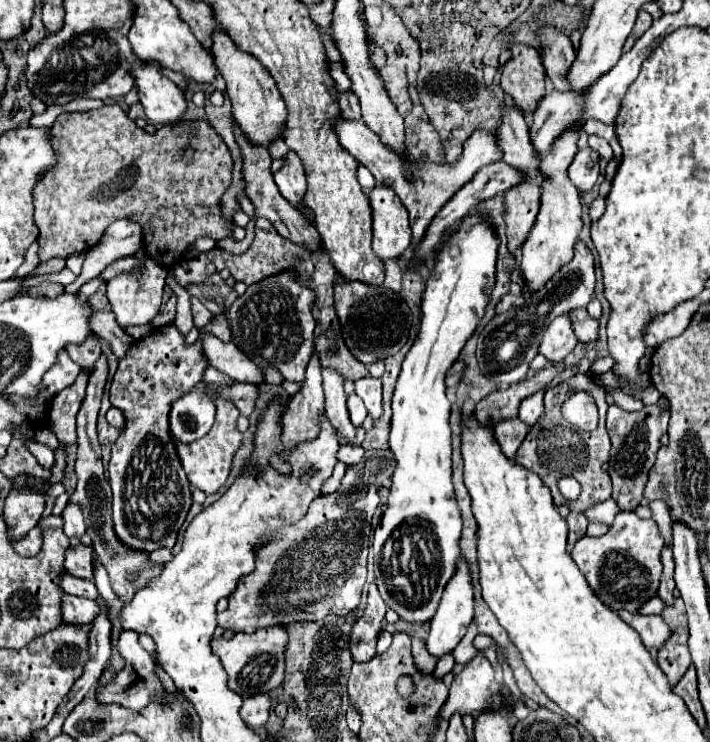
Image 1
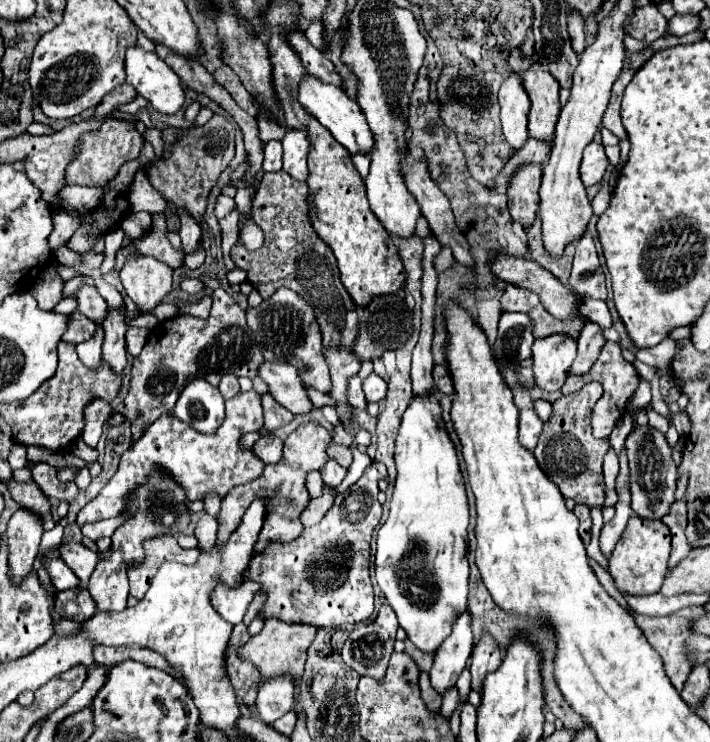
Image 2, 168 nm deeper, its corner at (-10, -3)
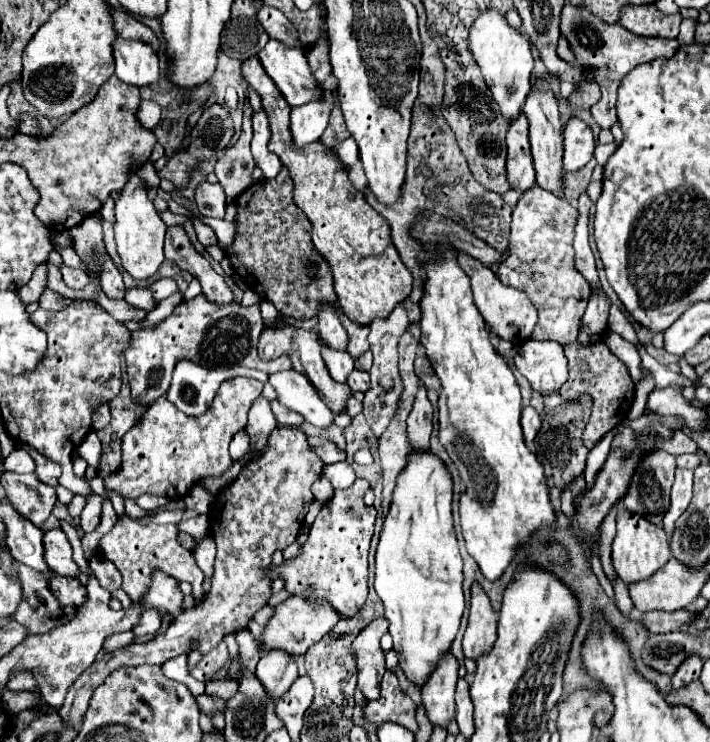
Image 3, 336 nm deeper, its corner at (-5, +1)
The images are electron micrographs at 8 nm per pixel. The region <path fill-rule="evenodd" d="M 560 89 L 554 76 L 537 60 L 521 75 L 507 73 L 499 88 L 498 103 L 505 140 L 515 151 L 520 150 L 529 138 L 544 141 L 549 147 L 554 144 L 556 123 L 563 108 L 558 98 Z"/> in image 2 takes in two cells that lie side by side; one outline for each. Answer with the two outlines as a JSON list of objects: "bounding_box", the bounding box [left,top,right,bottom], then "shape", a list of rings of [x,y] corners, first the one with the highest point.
[{"bounding_box":[521,60,563,147],"shape":[[[537,60],[521,75],[531,102],[528,113],[529,138],[544,141],[551,147],[554,144],[556,123],[563,108],[558,98],[561,86]]]},{"bounding_box":[498,73,531,151],"shape":[[[507,73],[499,88],[498,103],[505,140],[518,151],[529,139],[528,113],[531,106],[522,75]]]}]

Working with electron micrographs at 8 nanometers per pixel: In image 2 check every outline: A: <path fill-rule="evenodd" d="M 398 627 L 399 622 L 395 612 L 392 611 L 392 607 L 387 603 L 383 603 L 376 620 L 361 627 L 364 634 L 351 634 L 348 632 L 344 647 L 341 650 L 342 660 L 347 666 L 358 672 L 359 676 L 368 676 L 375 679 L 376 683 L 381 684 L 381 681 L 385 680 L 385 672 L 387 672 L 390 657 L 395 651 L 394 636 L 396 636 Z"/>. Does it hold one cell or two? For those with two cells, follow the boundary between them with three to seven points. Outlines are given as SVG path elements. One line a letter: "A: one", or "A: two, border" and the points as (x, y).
A: one

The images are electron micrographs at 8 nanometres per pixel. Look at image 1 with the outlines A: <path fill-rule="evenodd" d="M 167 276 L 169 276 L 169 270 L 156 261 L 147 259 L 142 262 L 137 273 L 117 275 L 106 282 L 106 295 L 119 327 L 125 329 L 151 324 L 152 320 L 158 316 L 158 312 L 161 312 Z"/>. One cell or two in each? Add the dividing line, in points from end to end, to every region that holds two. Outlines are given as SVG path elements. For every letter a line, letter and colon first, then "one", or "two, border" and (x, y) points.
A: one

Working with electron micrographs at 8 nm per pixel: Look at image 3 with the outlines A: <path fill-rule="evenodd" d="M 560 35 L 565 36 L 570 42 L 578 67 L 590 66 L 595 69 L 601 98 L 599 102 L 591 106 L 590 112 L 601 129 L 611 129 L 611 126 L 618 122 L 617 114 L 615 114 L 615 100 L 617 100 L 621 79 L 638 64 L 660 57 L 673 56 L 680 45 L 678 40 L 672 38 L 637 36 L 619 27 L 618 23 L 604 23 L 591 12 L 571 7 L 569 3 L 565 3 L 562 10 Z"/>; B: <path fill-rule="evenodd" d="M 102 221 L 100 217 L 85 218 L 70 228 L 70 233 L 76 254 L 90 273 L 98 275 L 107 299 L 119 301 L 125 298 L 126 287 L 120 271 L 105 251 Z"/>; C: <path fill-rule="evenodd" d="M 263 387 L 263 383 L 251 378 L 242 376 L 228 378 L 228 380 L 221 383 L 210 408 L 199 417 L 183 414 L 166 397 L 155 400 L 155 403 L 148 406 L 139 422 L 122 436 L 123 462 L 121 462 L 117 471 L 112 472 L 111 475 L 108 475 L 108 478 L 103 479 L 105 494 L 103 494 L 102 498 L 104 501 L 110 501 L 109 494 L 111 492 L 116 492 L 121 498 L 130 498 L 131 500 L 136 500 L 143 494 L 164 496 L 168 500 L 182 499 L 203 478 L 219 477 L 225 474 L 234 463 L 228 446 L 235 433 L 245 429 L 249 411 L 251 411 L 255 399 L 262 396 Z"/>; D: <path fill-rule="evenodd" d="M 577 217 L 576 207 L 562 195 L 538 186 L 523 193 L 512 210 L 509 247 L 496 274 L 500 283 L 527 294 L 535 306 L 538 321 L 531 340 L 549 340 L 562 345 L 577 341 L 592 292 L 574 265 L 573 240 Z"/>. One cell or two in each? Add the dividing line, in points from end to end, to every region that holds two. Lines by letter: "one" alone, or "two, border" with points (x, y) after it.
A: one
B: one
C: one
D: one

